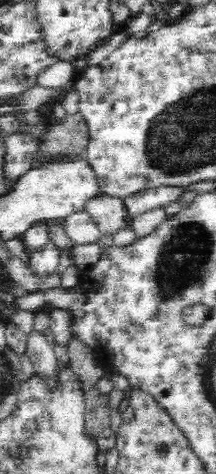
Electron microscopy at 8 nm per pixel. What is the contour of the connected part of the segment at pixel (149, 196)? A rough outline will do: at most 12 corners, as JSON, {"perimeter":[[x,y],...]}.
{"perimeter":[[181,187],[142,189],[124,199],[130,218],[179,201]]}

